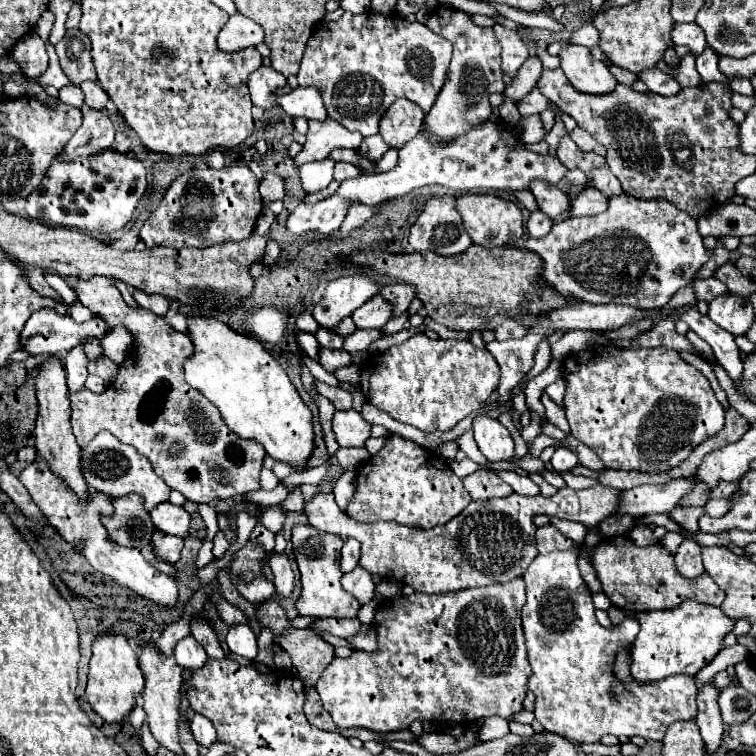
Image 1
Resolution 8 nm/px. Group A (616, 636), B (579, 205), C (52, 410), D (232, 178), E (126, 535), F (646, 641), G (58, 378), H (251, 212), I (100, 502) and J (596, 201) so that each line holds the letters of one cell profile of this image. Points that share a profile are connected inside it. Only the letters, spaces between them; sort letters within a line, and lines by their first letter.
A
B J
C G
D H
E
F
I

